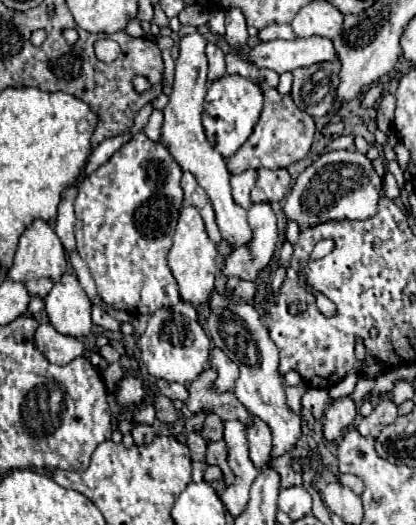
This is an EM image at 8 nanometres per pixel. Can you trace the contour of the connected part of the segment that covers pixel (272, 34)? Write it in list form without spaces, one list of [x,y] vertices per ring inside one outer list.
[[[275,24],[275,26],[267,26],[259,32],[259,40],[267,42],[267,40],[277,40],[277,38],[285,38],[285,40],[293,40],[295,32],[289,24]]]

